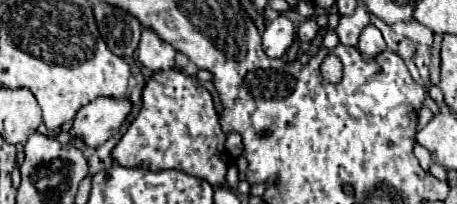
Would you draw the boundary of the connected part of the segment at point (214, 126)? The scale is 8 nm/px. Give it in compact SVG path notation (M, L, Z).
M168 68L168 70L158 70L154 72L146 86L142 88L142 108L138 116L132 120L128 126L126 134L120 138L120 142L112 150L112 160L120 166L136 166L144 164L146 168L174 168L182 170L186 174L198 176L208 180L212 186L224 184L226 182L226 170L228 170L228 152L224 148L226 134L220 130L218 124L218 114L212 102L210 92L190 74L178 68Z

